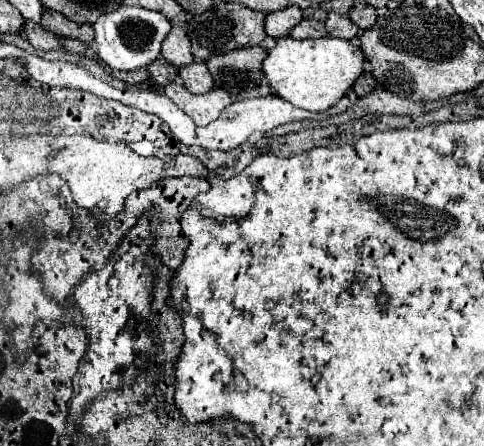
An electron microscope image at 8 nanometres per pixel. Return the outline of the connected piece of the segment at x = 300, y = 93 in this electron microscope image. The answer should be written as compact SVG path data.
M279 38L275 48L267 50L269 56L263 62L263 72L277 96L291 102L297 108L309 110L309 112L325 112L331 106L335 106L349 88L353 88L355 80L365 74L365 54L361 54L361 46L351 40L341 38L317 38L317 40L293 40L293 38Z

